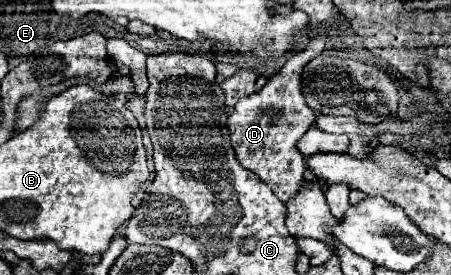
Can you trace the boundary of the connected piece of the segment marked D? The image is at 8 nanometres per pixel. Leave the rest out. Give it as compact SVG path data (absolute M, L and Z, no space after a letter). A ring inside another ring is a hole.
M319 35L317 39L313 39L313 43L309 43L307 49L297 51L293 57L289 57L289 61L281 67L281 71L275 73L261 91L241 99L227 121L237 161L245 169L253 171L263 183L267 183L269 189L283 203L289 201L301 187L305 165L301 161L303 155L297 151L295 143L307 133L307 129L315 121L315 113L305 103L305 97L301 93L301 73L303 67L323 51L325 51L325 37ZM269 107L273 107L273 111L269 111Z

